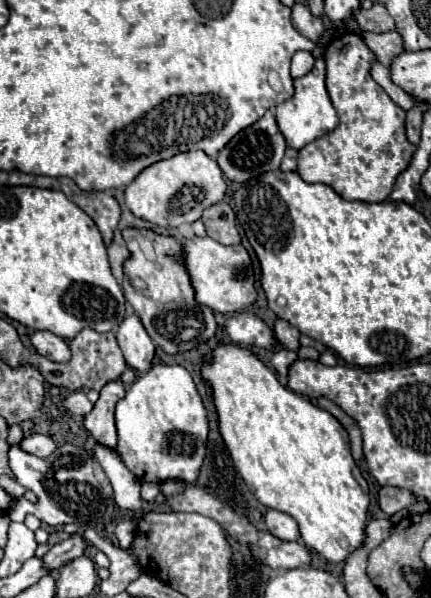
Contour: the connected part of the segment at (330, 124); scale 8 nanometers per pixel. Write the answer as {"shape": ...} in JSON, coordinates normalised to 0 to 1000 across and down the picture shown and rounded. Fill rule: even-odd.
{"shape":[[[749,97],[731,100],[731,110],[717,124],[689,130],[680,137],[680,164],[661,167],[657,174],[643,177],[643,207],[647,207],[647,217],[652,224],[661,227],[666,241],[684,251],[703,247],[708,241],[726,237],[731,231],[745,231],[749,224],[768,221],[782,214],[782,204],[787,204],[787,194],[763,167],[763,157],[759,157],[759,147],[754,147],[754,104]]]}

